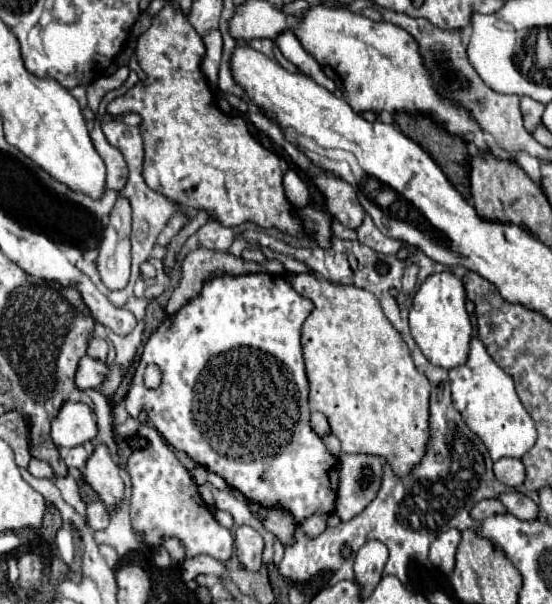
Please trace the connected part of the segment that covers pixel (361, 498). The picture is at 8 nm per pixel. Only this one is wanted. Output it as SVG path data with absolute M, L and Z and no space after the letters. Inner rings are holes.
M361 453L339 457L337 513L343 521L359 515L375 499L381 475L381 457Z

